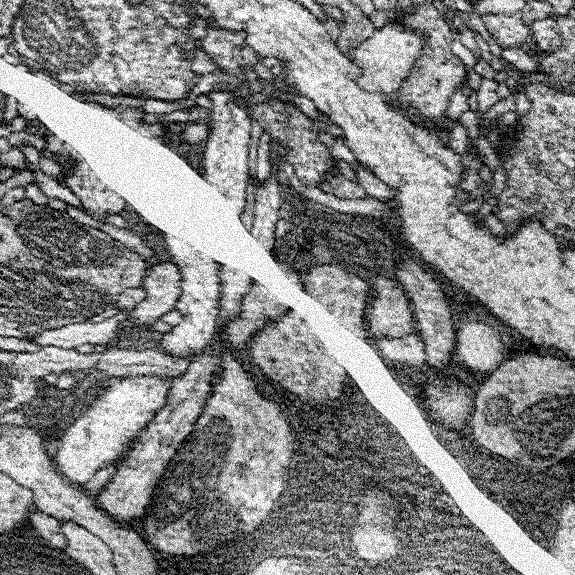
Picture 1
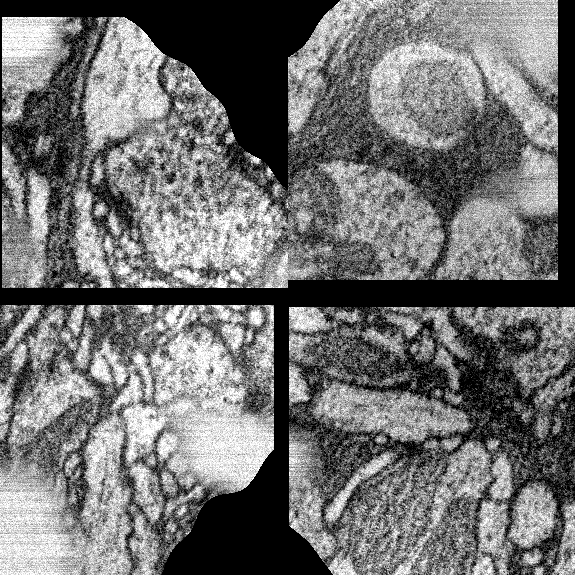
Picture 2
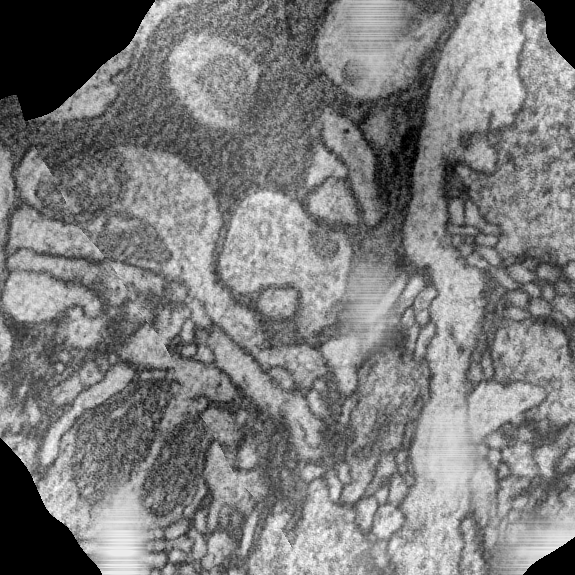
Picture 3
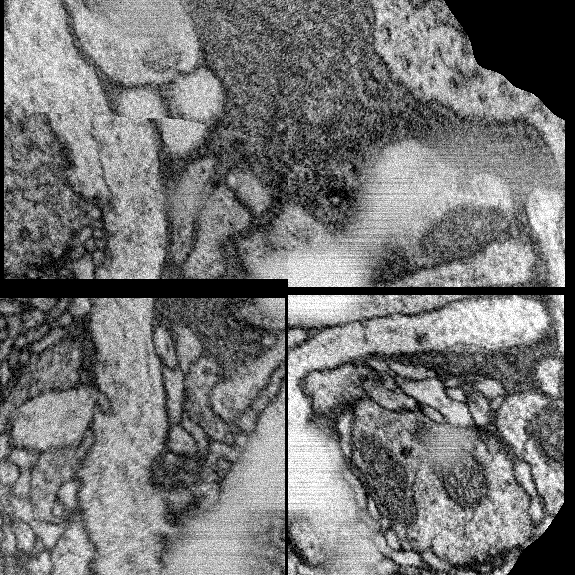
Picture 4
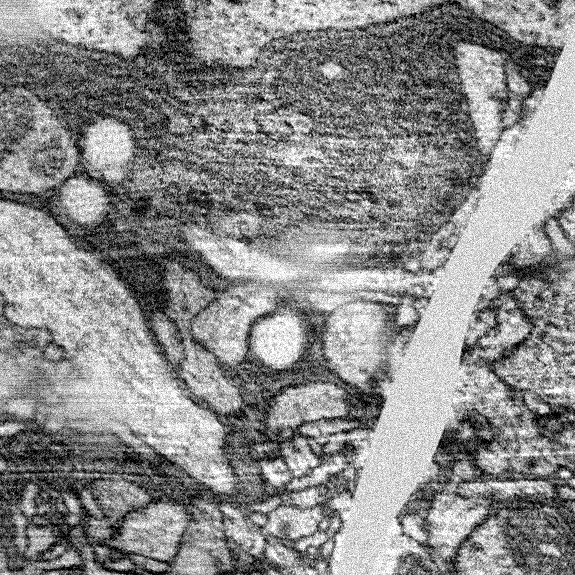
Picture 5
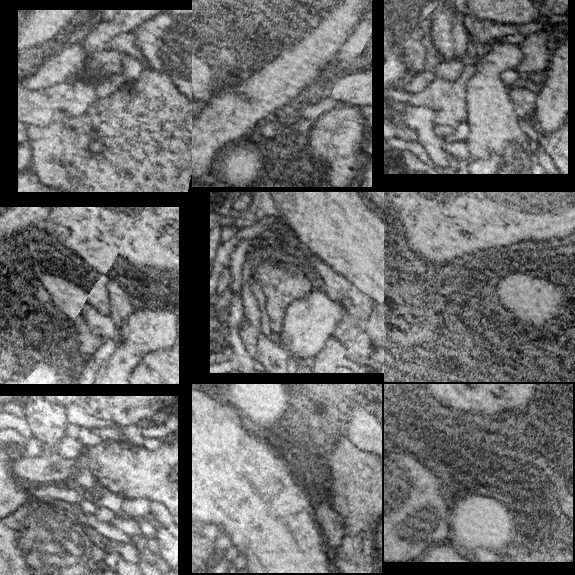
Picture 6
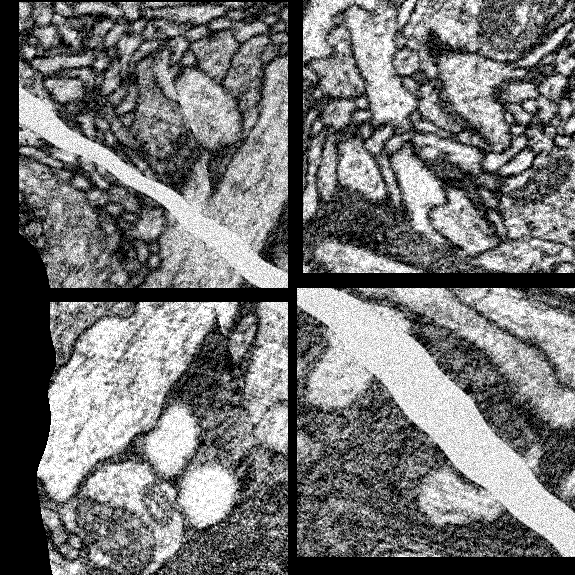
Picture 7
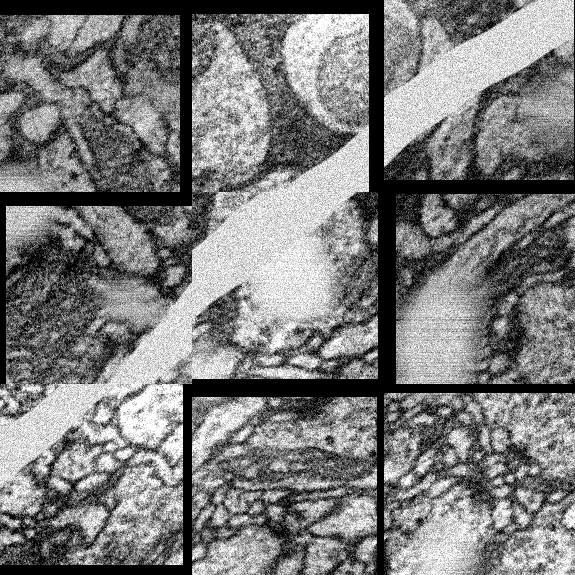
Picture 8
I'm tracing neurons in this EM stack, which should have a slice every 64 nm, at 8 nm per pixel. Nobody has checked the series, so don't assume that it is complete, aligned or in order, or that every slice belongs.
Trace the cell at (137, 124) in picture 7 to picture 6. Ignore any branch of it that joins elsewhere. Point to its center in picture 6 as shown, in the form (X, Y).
(281, 287)

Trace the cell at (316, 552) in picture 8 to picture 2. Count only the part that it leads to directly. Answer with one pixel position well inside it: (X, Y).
(146, 495)

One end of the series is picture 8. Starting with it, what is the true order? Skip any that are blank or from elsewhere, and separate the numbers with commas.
8, 2, 3, 1, 4, 7, 6, 5

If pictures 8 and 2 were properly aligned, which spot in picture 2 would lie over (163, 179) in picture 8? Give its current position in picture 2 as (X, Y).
(402, 334)

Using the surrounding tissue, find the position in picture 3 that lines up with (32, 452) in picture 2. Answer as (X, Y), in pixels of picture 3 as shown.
(371, 428)

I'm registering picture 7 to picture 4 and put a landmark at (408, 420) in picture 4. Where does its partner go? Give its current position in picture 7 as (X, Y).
(551, 238)

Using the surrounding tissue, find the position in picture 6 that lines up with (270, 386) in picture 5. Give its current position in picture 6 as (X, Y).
(422, 4)

